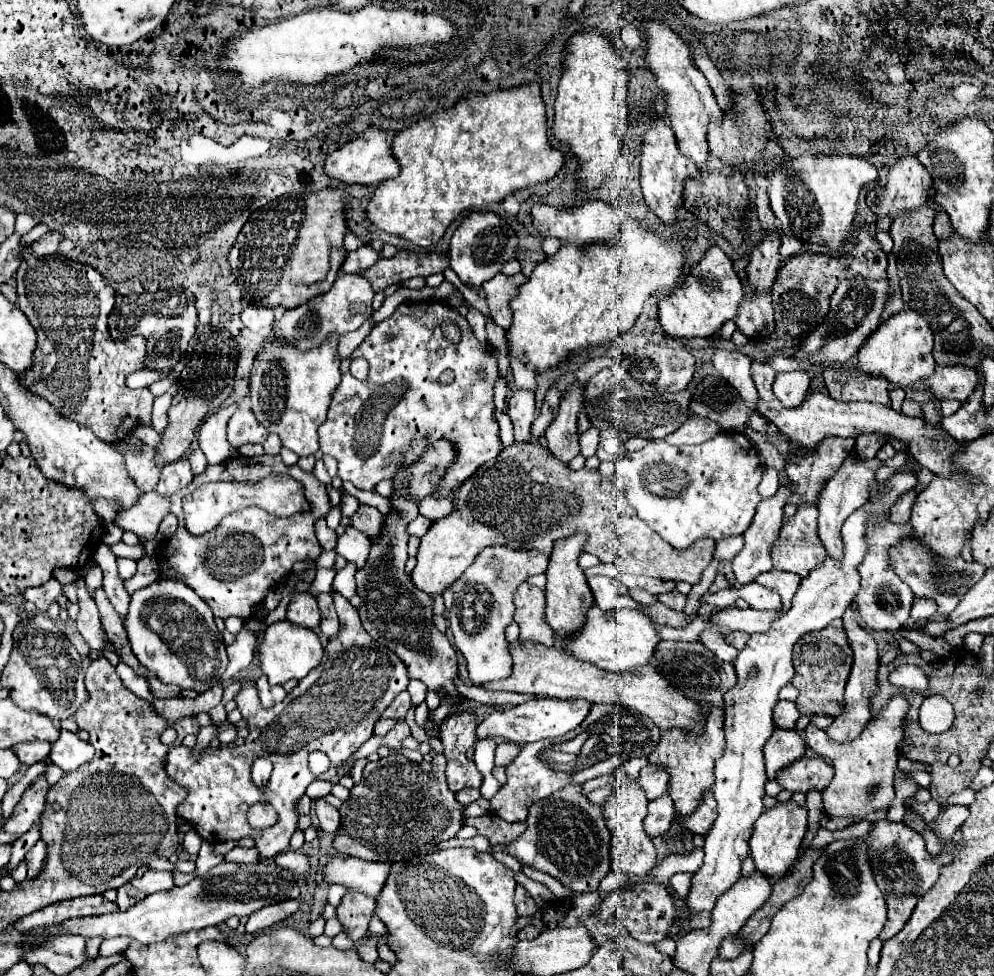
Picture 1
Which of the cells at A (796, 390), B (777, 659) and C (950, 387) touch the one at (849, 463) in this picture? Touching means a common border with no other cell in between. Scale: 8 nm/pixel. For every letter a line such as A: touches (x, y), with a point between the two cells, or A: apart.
A: apart
B: touches (843, 523)
C: apart

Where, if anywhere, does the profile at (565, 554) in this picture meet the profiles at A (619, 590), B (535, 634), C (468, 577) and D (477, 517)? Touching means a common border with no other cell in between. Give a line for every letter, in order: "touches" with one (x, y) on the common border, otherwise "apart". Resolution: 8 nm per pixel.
A: touches (590, 591)
B: touches (545, 615)
C: touches (547, 563)
D: touches (572, 534)

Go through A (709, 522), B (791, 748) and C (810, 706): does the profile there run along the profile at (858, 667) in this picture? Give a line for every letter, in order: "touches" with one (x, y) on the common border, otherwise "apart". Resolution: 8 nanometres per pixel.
A: apart
B: apart
C: touches (850, 666)

